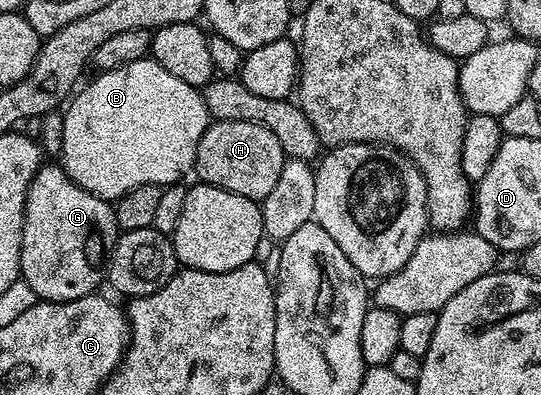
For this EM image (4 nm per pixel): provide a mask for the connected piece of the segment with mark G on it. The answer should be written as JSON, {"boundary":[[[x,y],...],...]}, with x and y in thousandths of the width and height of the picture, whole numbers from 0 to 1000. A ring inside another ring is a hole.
{"boundary":[[[76,415],[48,494],[37,701],[67,739],[76,762],[135,762],[163,742],[179,739],[196,701],[200,653],[214,623],[218,572],[214,532],[181,494],[144,473],[126,448],[116,415]]]}

